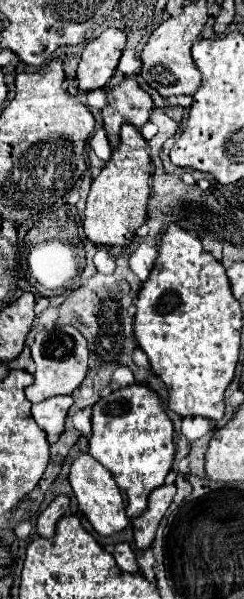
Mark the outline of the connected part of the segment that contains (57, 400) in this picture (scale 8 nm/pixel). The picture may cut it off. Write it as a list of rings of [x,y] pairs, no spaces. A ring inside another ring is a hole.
[[[70,395],[50,397],[32,405],[32,417],[46,435],[60,435],[64,431],[64,419],[72,405]]]

